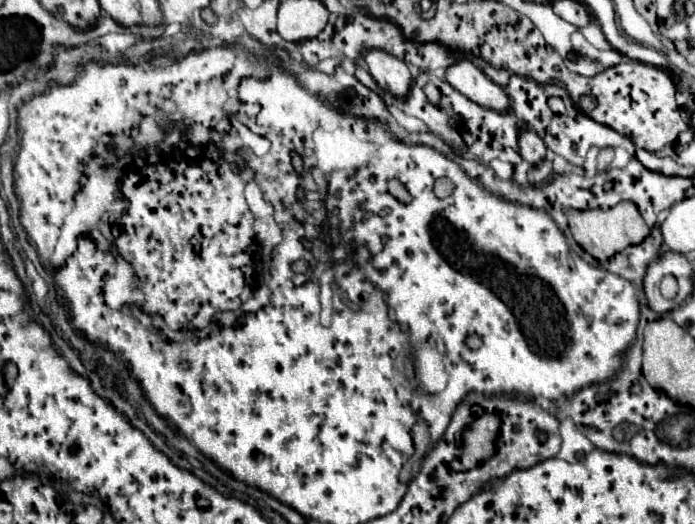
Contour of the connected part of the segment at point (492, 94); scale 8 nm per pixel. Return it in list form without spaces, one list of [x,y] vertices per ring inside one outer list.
[[[460,61],[446,71],[448,83],[458,89],[462,95],[472,99],[474,103],[494,109],[498,113],[510,111],[510,99],[496,83],[488,81],[488,77],[470,61]]]

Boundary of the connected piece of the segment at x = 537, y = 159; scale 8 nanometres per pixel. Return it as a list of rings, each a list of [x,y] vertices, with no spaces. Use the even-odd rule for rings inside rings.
[[[526,129],[520,133],[520,155],[524,161],[528,161],[532,167],[536,167],[546,157],[546,145],[544,145],[544,141],[540,141],[540,137],[536,137],[536,133],[528,133],[528,129]]]

